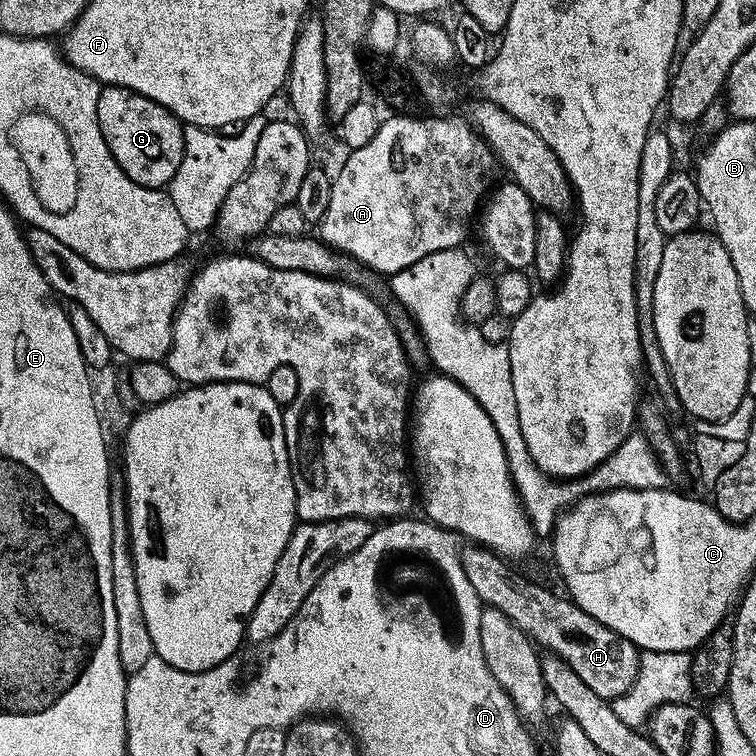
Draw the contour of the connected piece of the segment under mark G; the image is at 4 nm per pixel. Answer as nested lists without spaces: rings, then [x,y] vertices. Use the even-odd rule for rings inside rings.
[[[104,86],[98,98],[98,126],[110,154],[131,180],[143,188],[163,189],[171,184],[184,153],[184,128],[171,112],[128,88]]]

